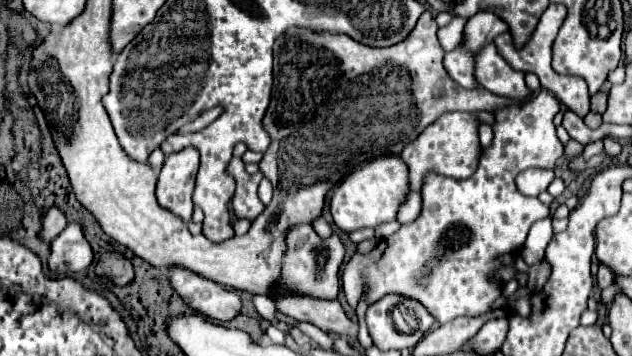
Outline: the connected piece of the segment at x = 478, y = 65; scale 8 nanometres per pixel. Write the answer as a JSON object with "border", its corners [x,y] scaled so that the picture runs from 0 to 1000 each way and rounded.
{"border":[[[783,124],[764,129],[752,152],[752,225],[761,247],[799,270],[799,275],[818,275],[828,281],[840,264],[840,253],[831,242],[828,202],[812,197],[786,146]]]}

